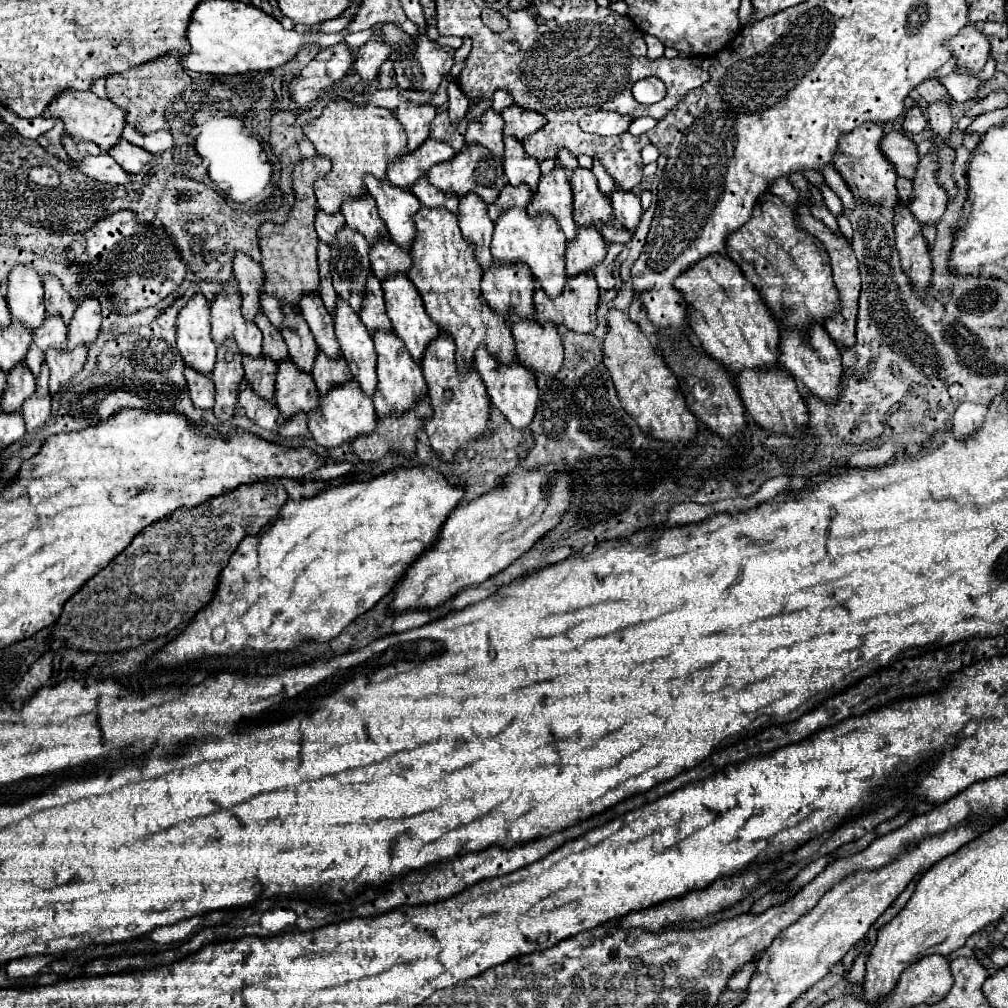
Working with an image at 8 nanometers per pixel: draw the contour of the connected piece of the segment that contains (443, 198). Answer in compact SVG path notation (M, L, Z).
M421 177L421 181L417 181L417 185L413 185L411 191L417 195L417 199L421 201L423 207L429 207L429 209L445 207L445 209L449 209L451 213L457 215L459 197L453 197L453 193L441 193L437 187L433 187L429 183L427 177Z

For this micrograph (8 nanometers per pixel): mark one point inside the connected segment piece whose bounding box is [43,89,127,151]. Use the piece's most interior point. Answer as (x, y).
(87, 118)

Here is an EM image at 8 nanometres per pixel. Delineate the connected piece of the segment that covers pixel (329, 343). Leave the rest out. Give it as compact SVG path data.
M319 293L305 295L301 299L299 307L301 307L303 319L307 321L311 333L313 333L317 345L319 345L319 351L325 353L331 359L337 359L341 355L341 351L339 351L337 337L335 337L335 331L333 331L333 321L331 321L331 315L327 313Z

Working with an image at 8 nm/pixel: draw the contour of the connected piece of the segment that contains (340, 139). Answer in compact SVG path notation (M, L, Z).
M331 101L319 119L315 119L313 123L303 127L305 137L315 145L317 155L325 155L331 159L333 169L331 173L323 179L317 181L317 205L321 211L325 211L327 215L335 215L341 211L341 205L345 199L349 197L365 197L365 183L363 179L367 175L373 175L375 179L383 181L387 175L387 165L391 165L395 159L403 157L407 153L407 137L403 131L403 125L395 119L395 115L383 107L375 107L375 105L351 105L347 101Z

